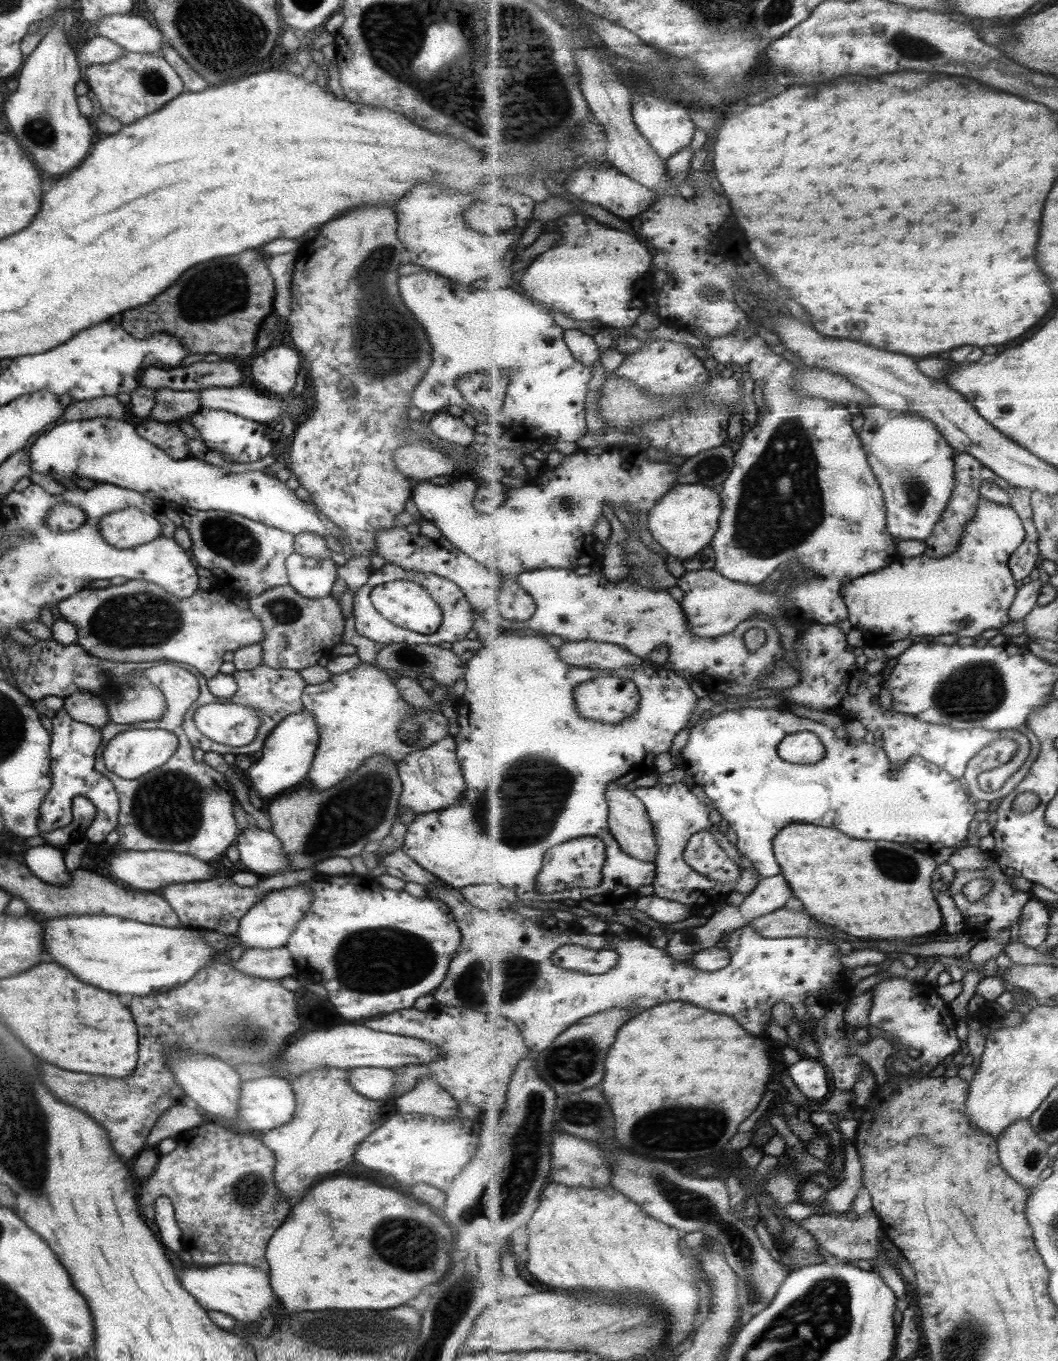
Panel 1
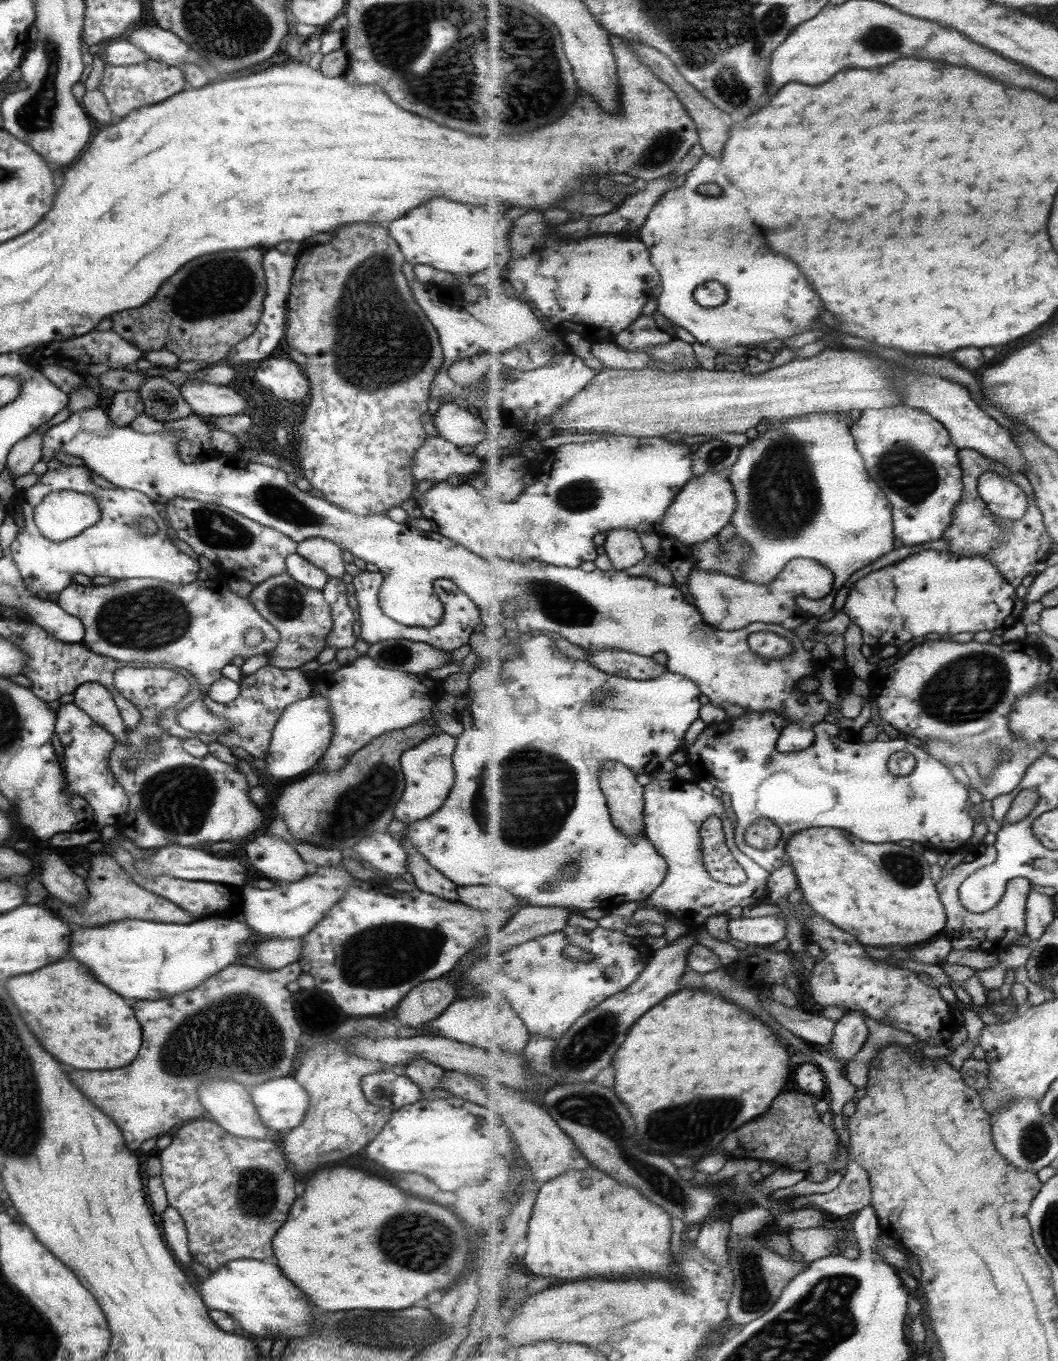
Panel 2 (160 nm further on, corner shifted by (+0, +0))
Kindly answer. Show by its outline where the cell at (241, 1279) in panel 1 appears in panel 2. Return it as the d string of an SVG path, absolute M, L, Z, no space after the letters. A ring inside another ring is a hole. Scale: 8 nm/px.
M249 1258L235 1259L205 1276L209 1278L199 1284L199 1294L205 1306L209 1310L227 1313L245 1332L269 1340L309 1334L309 1322L315 1318L315 1306L311 1306L311 1302L307 1302L307 1298L303 1298L287 1278L283 1278L283 1274L279 1274L275 1264Z

